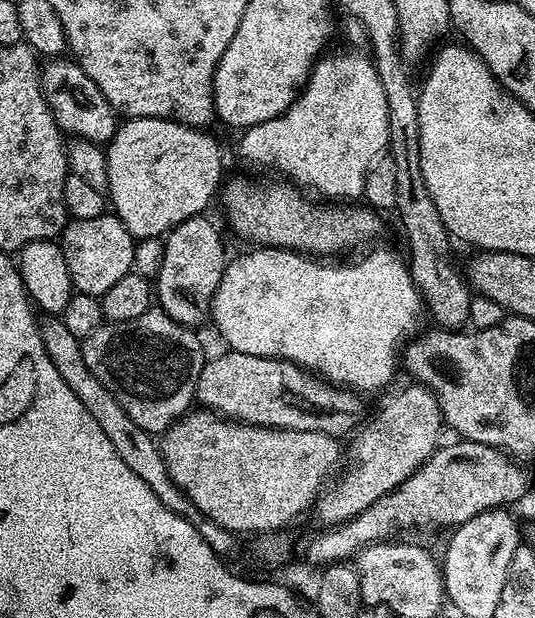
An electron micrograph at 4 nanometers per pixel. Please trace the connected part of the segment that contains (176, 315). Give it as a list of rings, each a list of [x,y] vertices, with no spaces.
[[[206,215],[194,216],[171,229],[163,240],[165,246],[165,262],[161,262],[161,270],[157,277],[157,304],[162,312],[169,314],[173,322],[192,330],[198,324],[207,324],[211,314],[211,299],[217,294],[217,286],[221,282],[221,274],[229,263],[229,255],[223,249],[223,236],[215,229],[215,224],[207,220]]]

